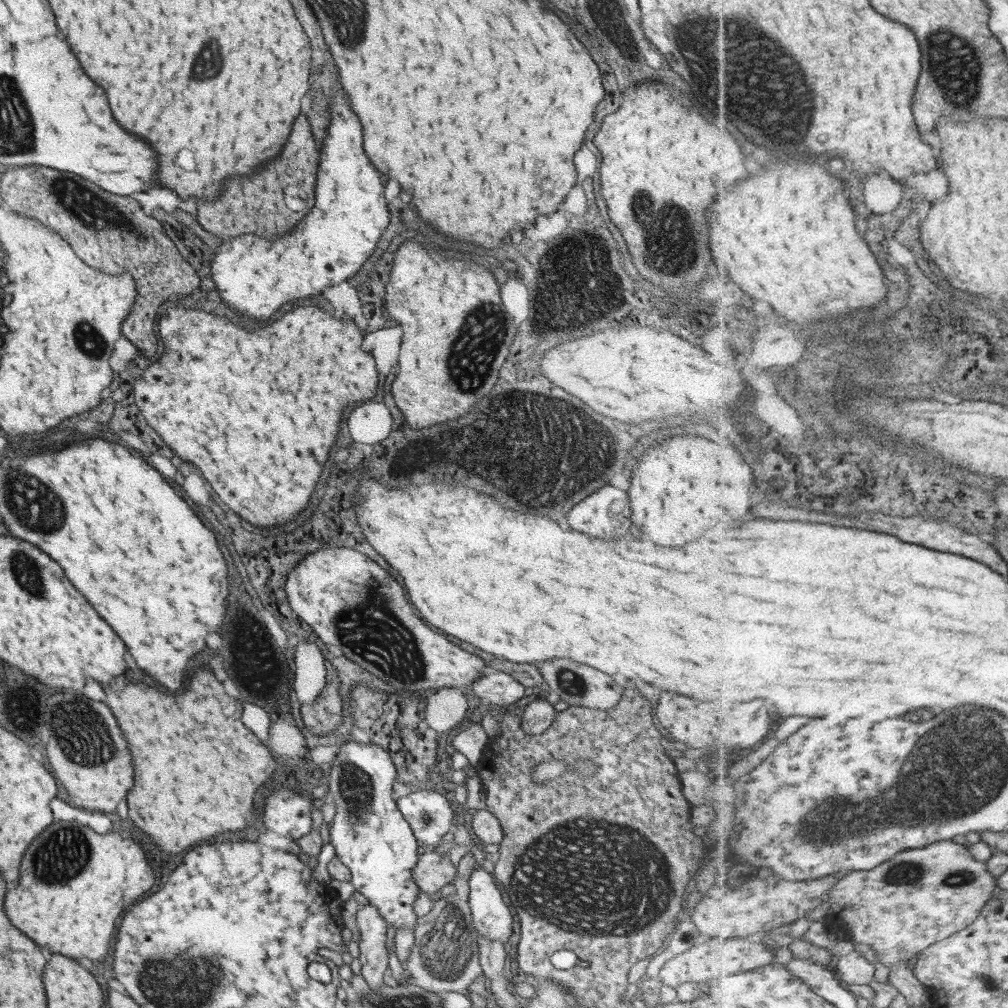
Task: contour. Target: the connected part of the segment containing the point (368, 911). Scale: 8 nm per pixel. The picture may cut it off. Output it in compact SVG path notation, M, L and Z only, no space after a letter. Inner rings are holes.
M372 904L358 907L355 922L360 930L360 975L373 992L378 992L384 985L383 974L388 970L387 949L384 947L387 923Z

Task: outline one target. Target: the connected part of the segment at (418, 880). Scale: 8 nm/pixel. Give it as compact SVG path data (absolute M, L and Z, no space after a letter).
M425 851L418 855L410 873L418 889L429 896L456 878L456 868L451 865L449 858L441 857L435 851Z

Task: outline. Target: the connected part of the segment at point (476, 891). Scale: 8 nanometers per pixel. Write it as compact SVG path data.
M477 864L468 878L468 886L468 907L478 936L506 943L513 917L504 902L502 890Z

